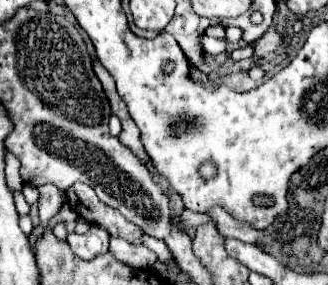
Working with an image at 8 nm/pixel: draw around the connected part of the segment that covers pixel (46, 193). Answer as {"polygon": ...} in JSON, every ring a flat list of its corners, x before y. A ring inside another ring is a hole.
{"polygon":[[53,185,39,187,39,219,41,219,41,227,45,227,51,221,51,217,57,215,61,205,63,205,61,193]]}

